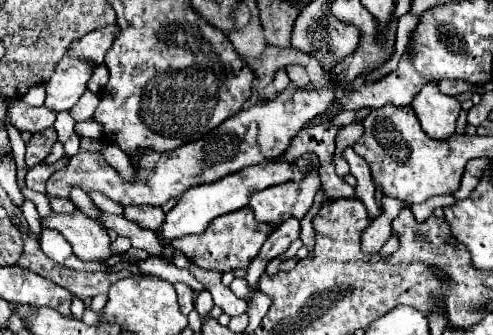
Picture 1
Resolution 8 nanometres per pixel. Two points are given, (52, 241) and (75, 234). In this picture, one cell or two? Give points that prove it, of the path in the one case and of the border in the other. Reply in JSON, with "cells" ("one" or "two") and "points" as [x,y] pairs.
{"cells":"two","points":[[43,229],[60,232],[70,243],[70,246],[72,246],[72,252],[82,262],[105,263]]}

